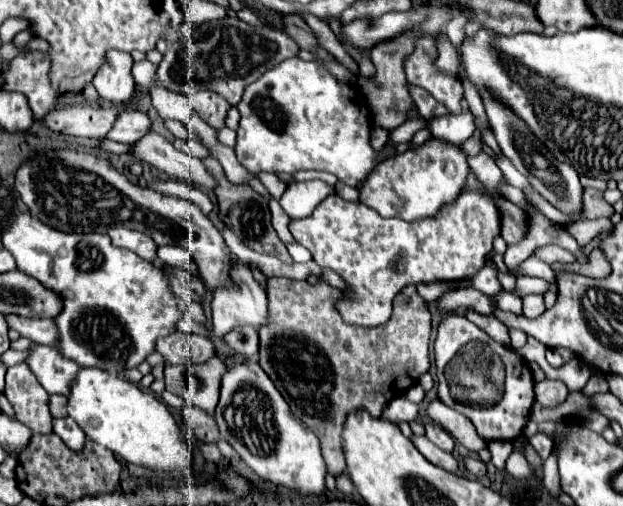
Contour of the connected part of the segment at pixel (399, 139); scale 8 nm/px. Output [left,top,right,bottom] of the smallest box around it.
[384,120,427,149]

